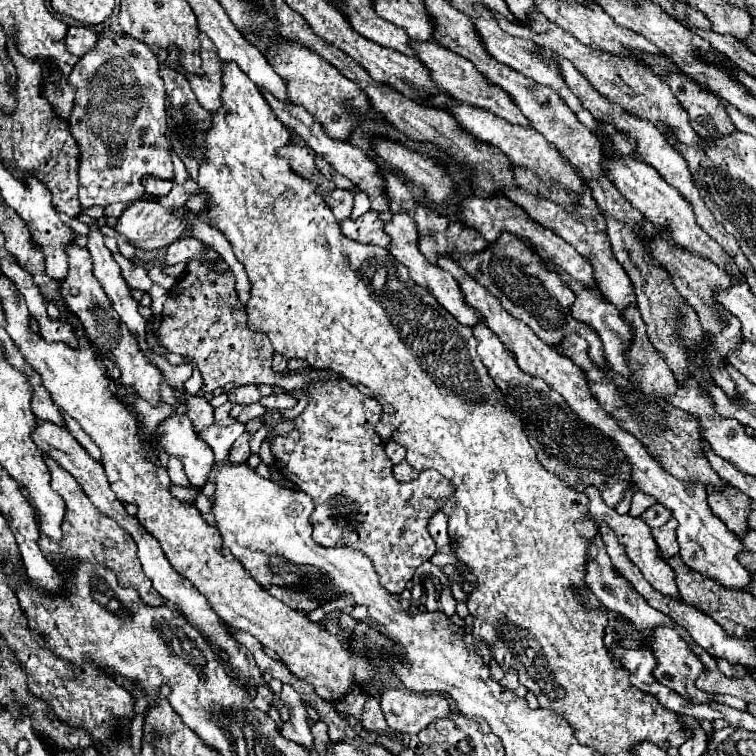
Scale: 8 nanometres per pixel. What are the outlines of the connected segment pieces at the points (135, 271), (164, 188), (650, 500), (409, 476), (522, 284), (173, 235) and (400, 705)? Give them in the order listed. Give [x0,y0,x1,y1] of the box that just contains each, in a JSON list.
[[115,254,153,292],[143,176,173,198],[629,492,655,516],[393,460,419,482],[451,234,611,370],[117,200,187,250],[381,690,449,734]]

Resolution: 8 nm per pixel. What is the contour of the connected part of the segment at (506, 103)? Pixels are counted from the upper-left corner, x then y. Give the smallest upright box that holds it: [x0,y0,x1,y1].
[411,40,531,126]

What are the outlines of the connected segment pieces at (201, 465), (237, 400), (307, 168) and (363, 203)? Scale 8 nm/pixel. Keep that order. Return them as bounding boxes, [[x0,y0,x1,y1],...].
[[157,414,213,488],[227,386,261,404],[277,144,319,179],[351,190,369,216]]

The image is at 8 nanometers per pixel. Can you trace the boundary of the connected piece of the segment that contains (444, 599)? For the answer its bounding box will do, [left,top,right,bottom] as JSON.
[439,586,457,616]

